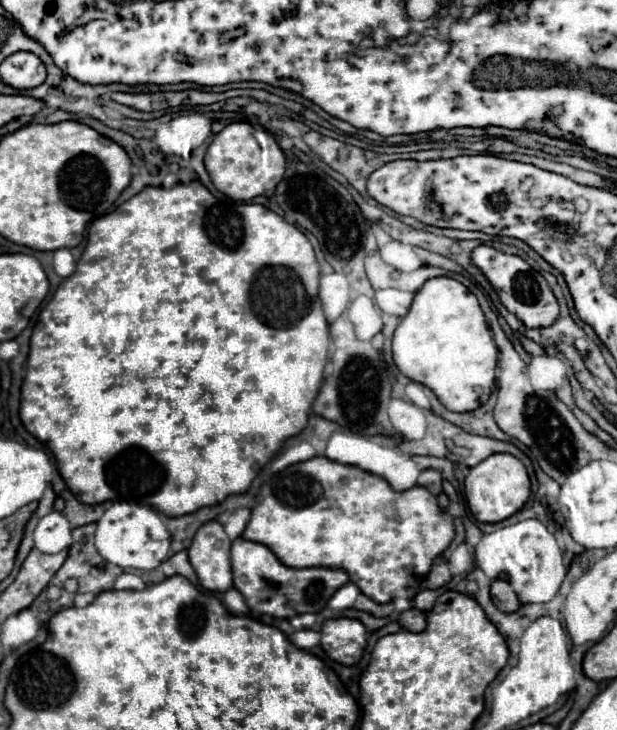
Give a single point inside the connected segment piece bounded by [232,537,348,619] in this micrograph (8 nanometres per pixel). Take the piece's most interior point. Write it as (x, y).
(268, 586)

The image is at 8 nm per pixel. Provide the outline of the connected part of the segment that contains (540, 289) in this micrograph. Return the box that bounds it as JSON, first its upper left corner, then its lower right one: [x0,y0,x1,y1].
[472,245,560,329]

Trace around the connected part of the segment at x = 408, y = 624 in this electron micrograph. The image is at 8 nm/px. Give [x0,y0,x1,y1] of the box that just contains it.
[400,607,426,633]

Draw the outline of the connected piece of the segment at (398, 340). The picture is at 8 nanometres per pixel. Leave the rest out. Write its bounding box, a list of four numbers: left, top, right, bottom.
[392,277,498,413]

